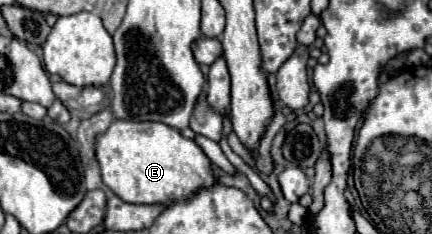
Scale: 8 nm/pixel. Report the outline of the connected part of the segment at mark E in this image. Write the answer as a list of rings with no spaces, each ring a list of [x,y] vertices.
[[[113,120],[109,130],[97,138],[97,162],[101,168],[103,182],[123,200],[131,204],[171,204],[179,200],[189,200],[197,192],[211,188],[217,184],[217,176],[213,174],[211,160],[197,146],[195,140],[185,138],[179,130],[163,124],[163,122],[129,122],[129,120]]]

